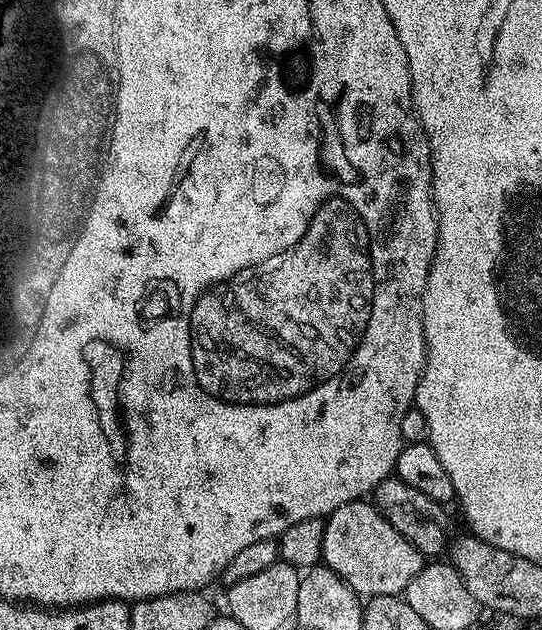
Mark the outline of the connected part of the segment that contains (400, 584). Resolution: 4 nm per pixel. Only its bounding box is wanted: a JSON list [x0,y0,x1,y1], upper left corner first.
[322,499,425,597]

